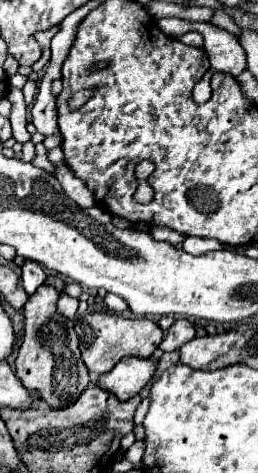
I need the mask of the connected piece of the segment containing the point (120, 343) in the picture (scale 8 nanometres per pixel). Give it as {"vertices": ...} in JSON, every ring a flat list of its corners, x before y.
{"vertices":[[105,312,83,316,79,322,75,322,75,332,79,336,79,348,81,348,83,362,93,376,109,372,125,356,151,358,151,354,157,350,157,346,163,340,163,332,153,320,123,318,119,314,105,314]]}

